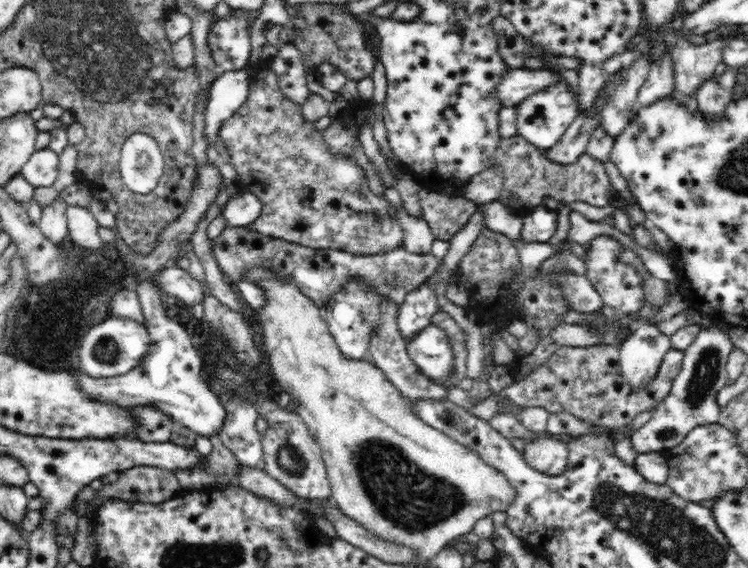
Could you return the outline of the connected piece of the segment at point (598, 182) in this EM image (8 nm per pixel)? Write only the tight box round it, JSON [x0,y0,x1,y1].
[491,135,614,210]

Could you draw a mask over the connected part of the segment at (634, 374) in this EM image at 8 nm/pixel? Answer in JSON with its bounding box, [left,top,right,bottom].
[617,318,672,388]

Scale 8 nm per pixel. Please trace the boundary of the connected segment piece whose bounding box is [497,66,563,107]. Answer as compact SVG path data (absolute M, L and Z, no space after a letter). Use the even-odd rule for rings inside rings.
M523 66L509 68L498 84L498 99L504 106L520 104L527 96L540 92L556 82L563 80L562 74L553 69L527 69Z

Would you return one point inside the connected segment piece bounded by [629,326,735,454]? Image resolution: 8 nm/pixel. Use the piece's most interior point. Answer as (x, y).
(692, 400)

